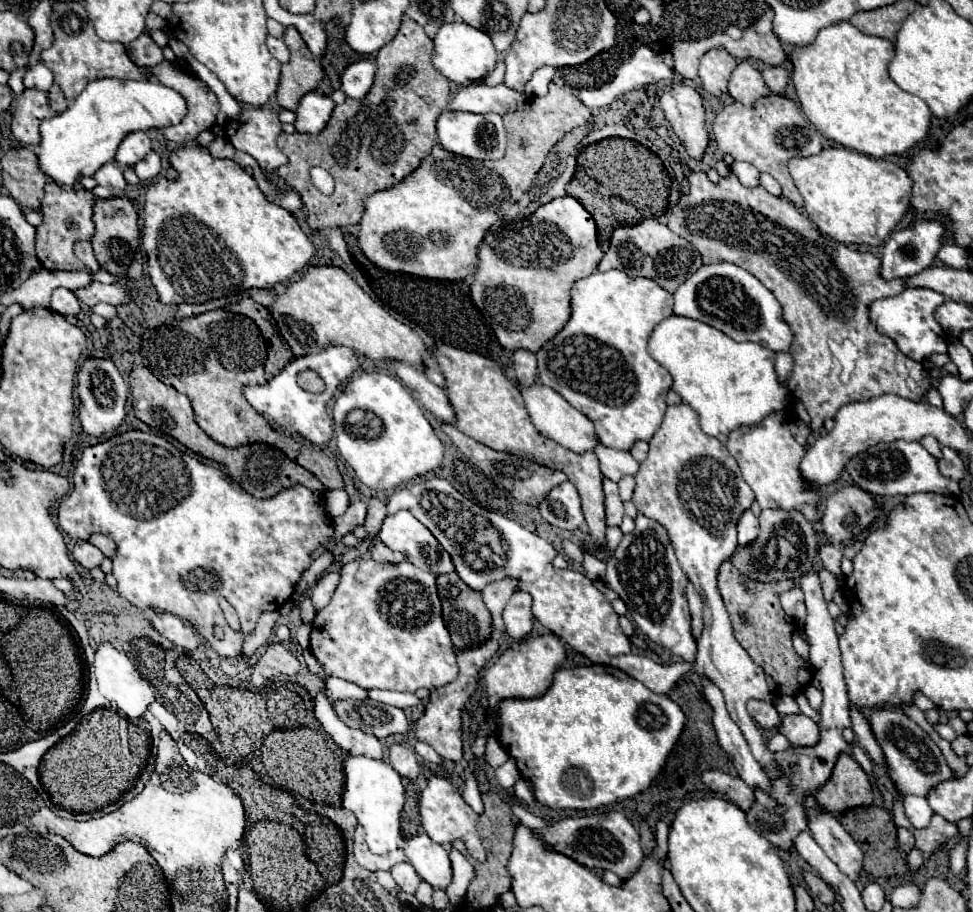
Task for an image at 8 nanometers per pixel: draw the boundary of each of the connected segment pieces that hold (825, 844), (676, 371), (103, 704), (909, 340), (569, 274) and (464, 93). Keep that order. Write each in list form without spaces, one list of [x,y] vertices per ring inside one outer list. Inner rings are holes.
[[[812,797],[808,799],[806,815],[808,815],[808,825],[810,825],[814,841],[824,849],[824,853],[830,857],[830,861],[850,881],[856,883],[858,875],[862,871],[862,863],[864,863],[862,849],[856,845],[856,841],[840,825],[840,821],[836,817],[818,809],[818,805]]]
[[[678,315],[664,319],[660,325],[656,325],[648,341],[648,353],[664,369],[668,369],[668,373],[674,379],[672,389],[682,397],[686,405],[690,405],[698,413],[702,431],[716,437],[722,443],[726,443],[728,433],[732,429],[742,425],[758,425],[768,413],[790,407],[790,391],[786,385],[778,383],[776,371],[774,371],[774,351],[752,341],[738,343],[702,321],[678,317]]]
[[[102,641],[95,651],[93,674],[89,675],[86,701],[95,701],[95,704],[92,703],[92,707],[95,709],[120,709],[126,713],[126,717],[128,717],[128,709],[132,709],[132,705],[136,705],[136,709],[140,709],[140,717],[142,717],[146,711],[146,705],[150,705],[154,699],[156,697],[154,697],[154,689],[152,689],[150,681],[146,681],[138,673],[138,669],[128,659],[128,655],[124,651],[118,651],[110,641]]]
[[[904,289],[900,295],[878,299],[870,305],[870,319],[876,329],[894,339],[898,349],[916,359],[924,361],[932,353],[946,353],[946,335],[934,319],[934,309],[944,301],[944,297],[932,289]]]
[[[564,195],[540,205],[532,215],[514,223],[498,223],[478,247],[478,271],[470,285],[474,305],[482,311],[484,319],[494,325],[494,333],[500,345],[508,351],[526,349],[536,353],[548,343],[570,317],[570,287],[576,279],[588,277],[598,267],[602,251],[596,241],[596,225],[592,215],[580,205],[578,199]],[[502,311],[502,321],[496,315]]]
[[[478,81],[468,87],[462,87],[456,93],[456,99],[450,101],[450,109],[454,111],[470,111],[470,113],[498,113],[506,115],[510,111],[518,111],[526,107],[528,97],[510,89],[506,83],[496,87],[488,87]]]

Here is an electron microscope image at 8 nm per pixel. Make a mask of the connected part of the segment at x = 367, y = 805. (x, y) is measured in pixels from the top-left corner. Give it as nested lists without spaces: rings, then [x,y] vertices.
[[[350,755],[344,761],[344,773],[346,773],[346,787],[342,795],[342,805],[348,811],[352,811],[358,823],[364,827],[370,851],[382,855],[403,848],[405,839],[400,837],[400,813],[404,807],[404,787],[394,767],[384,759]]]

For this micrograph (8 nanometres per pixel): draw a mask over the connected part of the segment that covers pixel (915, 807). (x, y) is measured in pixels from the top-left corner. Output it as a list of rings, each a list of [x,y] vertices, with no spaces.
[[[900,793],[902,805],[904,805],[904,813],[910,819],[910,823],[916,829],[924,829],[930,823],[932,817],[932,809],[926,801],[926,797],[918,797],[918,795],[908,795],[908,793]]]

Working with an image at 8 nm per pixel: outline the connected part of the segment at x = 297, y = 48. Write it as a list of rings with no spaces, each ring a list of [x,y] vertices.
[[[286,27],[284,43],[290,49],[290,61],[288,65],[282,65],[276,101],[280,107],[296,111],[300,97],[308,91],[314,91],[324,73],[322,73],[322,67],[316,65],[314,55],[306,47],[296,27]]]

